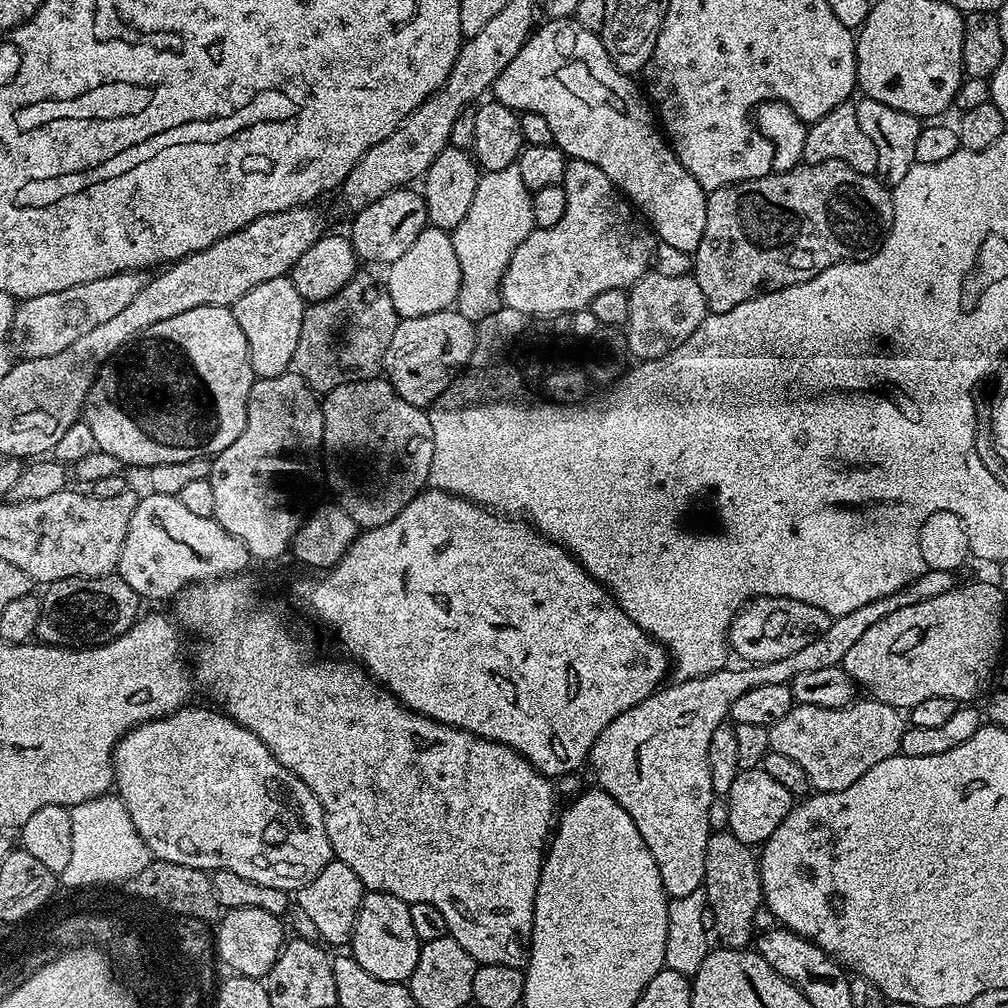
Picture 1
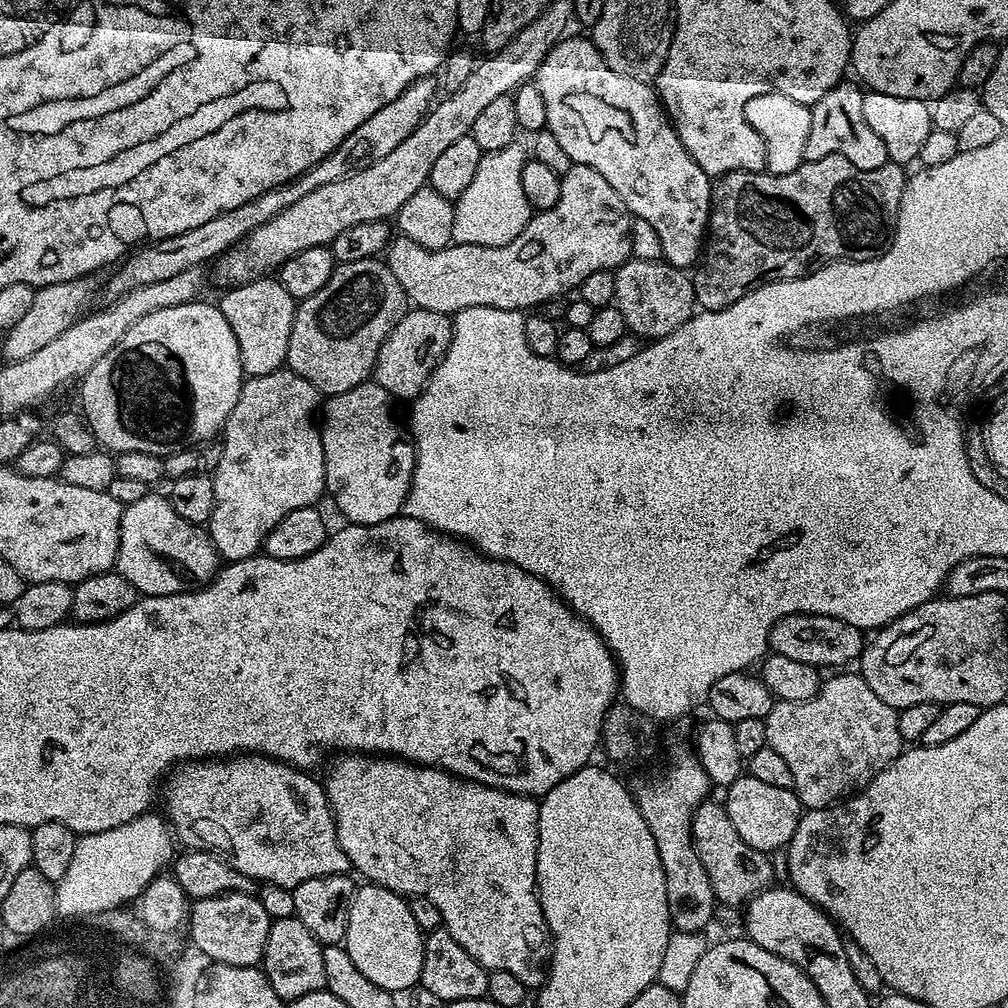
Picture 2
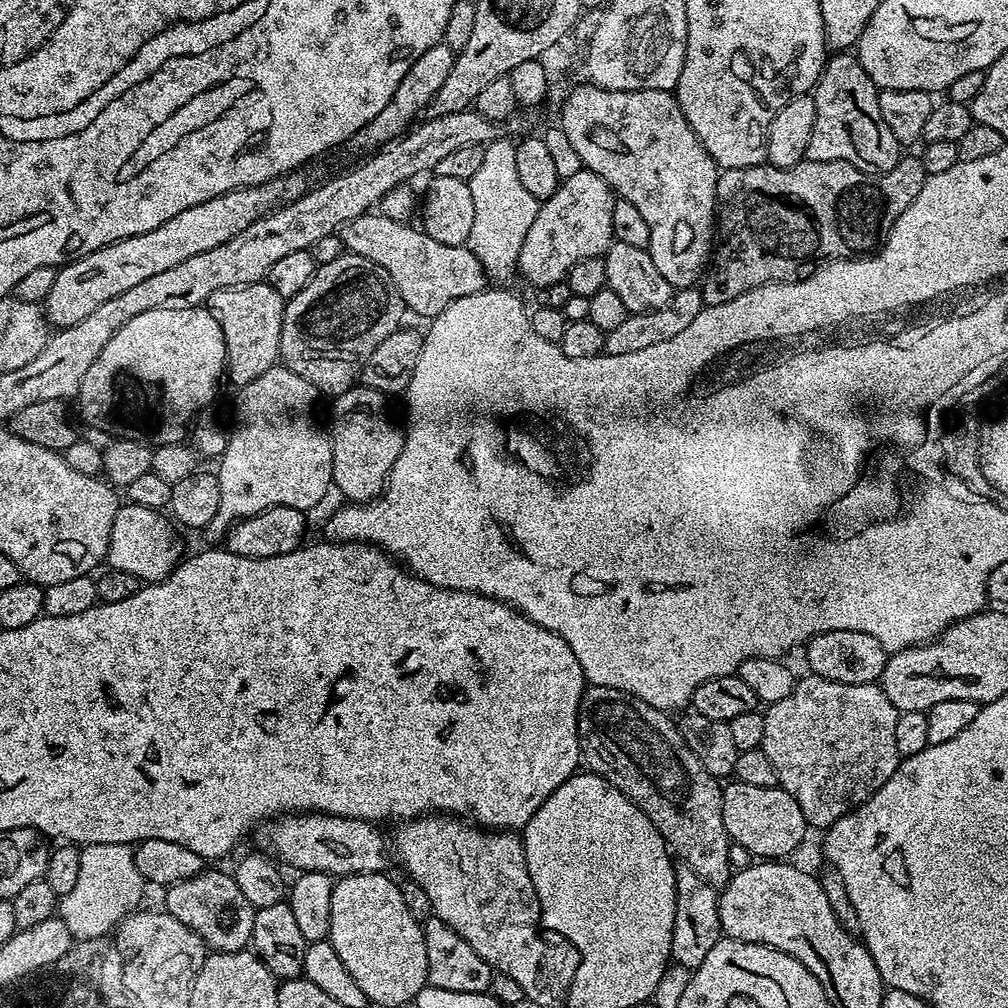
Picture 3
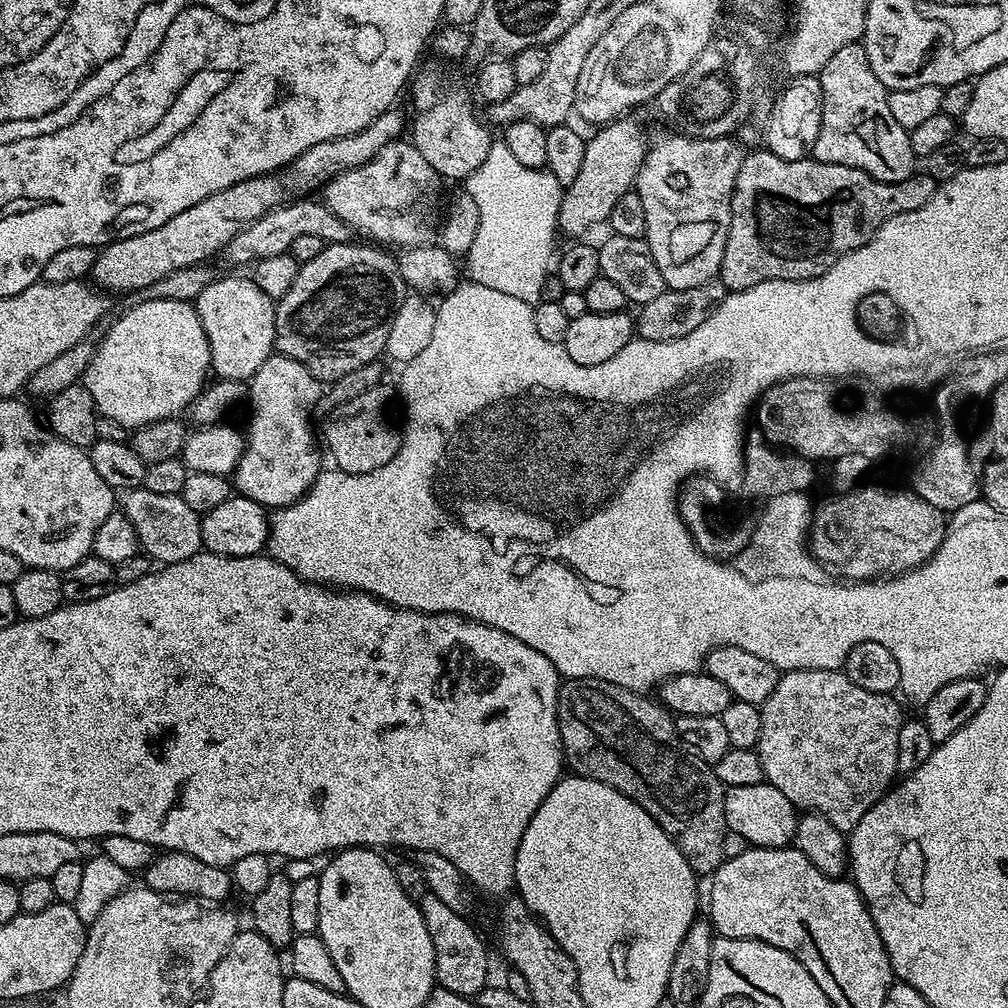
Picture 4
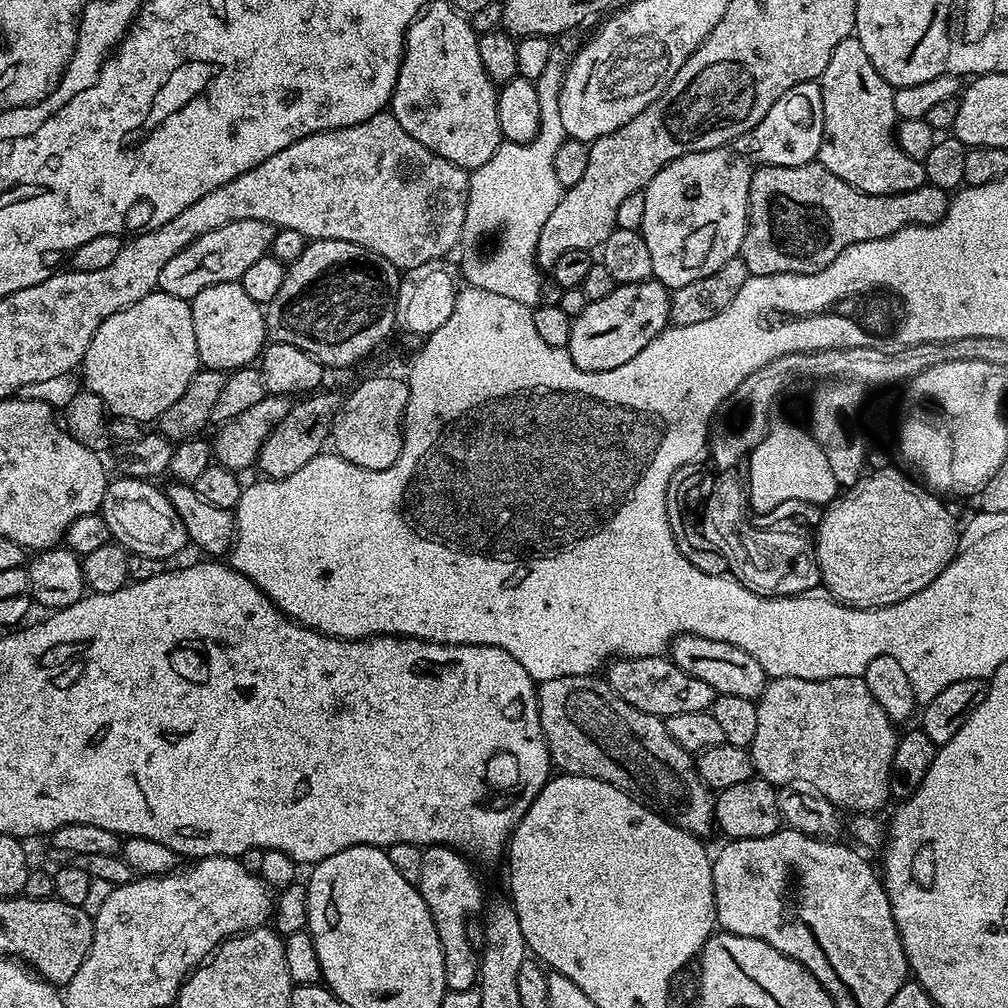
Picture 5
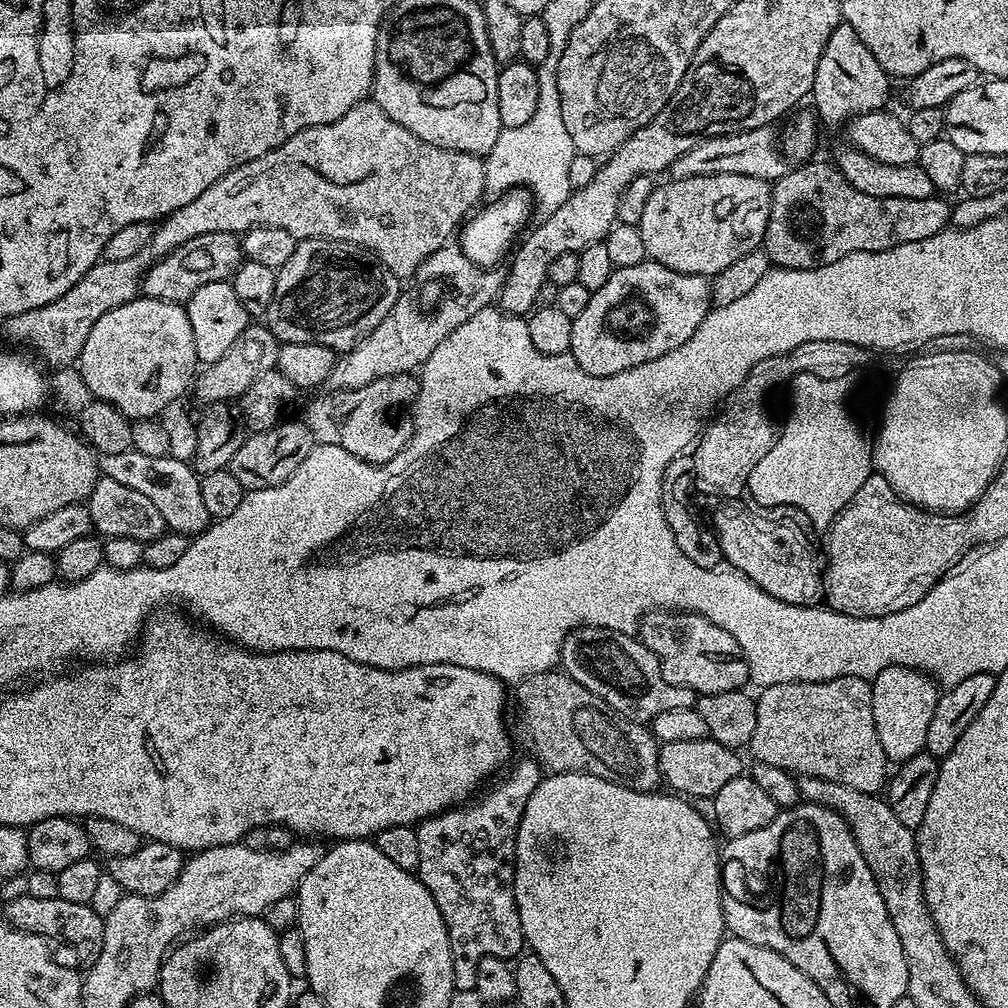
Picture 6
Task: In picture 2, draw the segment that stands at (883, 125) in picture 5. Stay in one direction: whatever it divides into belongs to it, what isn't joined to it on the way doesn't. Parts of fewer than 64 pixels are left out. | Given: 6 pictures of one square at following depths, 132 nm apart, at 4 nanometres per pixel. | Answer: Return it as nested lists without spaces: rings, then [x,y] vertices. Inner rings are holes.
[[[841,82],[835,84],[816,104],[811,105],[810,134],[806,139],[804,160],[811,162],[818,158],[826,158],[830,154],[838,154],[846,158],[846,162],[854,162],[858,170],[878,170],[889,163],[886,146],[882,146],[882,138],[870,130],[866,117],[862,115],[862,98],[864,92],[859,83]]]

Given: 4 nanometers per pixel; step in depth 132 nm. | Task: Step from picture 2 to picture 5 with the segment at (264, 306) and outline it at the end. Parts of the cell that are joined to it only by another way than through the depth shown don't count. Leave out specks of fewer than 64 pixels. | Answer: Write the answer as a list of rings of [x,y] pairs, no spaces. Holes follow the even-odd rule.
[[[222,282],[218,286],[206,286],[190,302],[194,318],[194,338],[198,342],[198,358],[204,368],[215,372],[229,373],[238,368],[249,367],[263,353],[269,339],[265,309],[238,282]]]

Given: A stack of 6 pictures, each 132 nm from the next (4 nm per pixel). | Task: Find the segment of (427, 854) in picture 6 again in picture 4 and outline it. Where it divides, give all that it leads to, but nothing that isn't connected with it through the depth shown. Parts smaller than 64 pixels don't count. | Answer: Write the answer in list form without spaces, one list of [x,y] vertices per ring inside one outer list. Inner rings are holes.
[[[426,894],[418,901],[420,913],[426,922],[426,930],[430,930],[430,942],[434,942],[434,966],[436,967],[436,983],[439,987],[450,990],[450,994],[458,994],[469,998],[479,997],[482,989],[489,987],[488,980],[488,948],[484,940],[472,929],[472,920],[454,914],[442,898]]]

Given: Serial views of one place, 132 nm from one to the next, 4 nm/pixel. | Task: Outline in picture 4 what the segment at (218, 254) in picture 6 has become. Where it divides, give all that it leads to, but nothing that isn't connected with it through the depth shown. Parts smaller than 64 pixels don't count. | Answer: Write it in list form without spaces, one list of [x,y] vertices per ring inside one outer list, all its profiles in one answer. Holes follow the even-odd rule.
[[[300,198],[295,202],[286,202],[273,212],[268,212],[254,226],[242,230],[238,238],[234,238],[222,253],[223,259],[228,259],[232,264],[251,265],[262,258],[270,258],[270,254],[282,254],[291,249],[294,238],[302,234],[314,234],[317,238],[322,238],[325,245],[347,244],[350,240],[350,229],[338,214],[334,214],[322,202],[308,200],[312,198]]]

